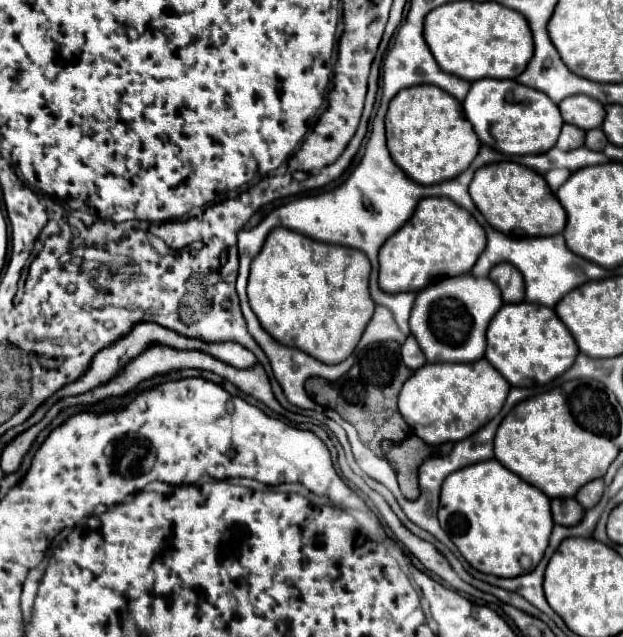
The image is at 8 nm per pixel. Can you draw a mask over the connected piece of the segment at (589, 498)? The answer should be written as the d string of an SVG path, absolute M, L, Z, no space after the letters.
M603 479L589 481L587 485L583 485L583 487L577 491L575 499L577 499L577 501L579 501L579 503L585 507L585 509L591 509L591 507L595 507L595 505L597 505L597 501L601 499L603 489L605 489Z

